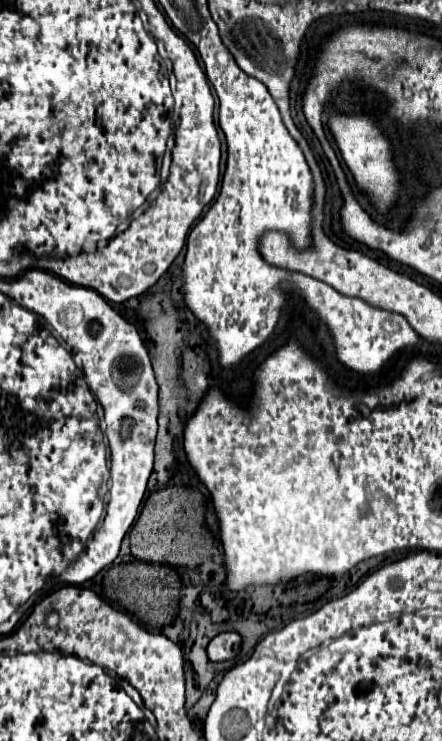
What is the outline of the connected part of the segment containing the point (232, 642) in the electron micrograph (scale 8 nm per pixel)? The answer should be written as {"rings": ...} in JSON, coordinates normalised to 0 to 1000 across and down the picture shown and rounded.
{"rings":[[[505,853],[486,858],[468,872],[468,888],[477,893],[500,893],[536,885],[545,874],[545,858],[536,853]]]}

